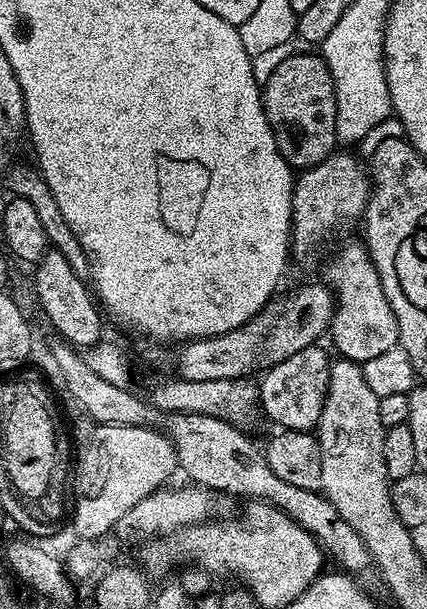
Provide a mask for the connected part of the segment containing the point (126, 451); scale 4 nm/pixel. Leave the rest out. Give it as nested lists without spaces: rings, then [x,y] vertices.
[[[115,426],[99,430],[81,461],[73,499],[75,515],[71,518],[80,539],[108,537],[117,520],[121,520],[133,504],[141,504],[145,496],[166,487],[167,477],[177,470],[173,444],[162,429],[154,426]]]

